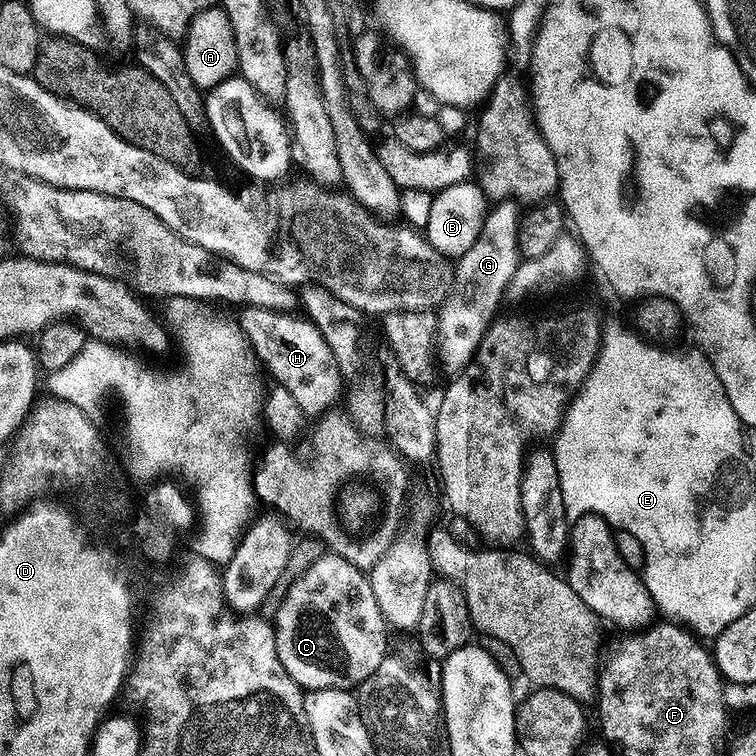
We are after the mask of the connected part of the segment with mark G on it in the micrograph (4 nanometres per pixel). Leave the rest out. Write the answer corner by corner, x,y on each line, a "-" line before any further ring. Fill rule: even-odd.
508,202
491,207
481,224
478,238
470,250
455,261
450,287
436,312
434,337
435,355
440,355
440,364
448,374
462,371
472,361
473,354
493,323
492,314
499,306
500,298
502,300
507,293
510,278
514,278
516,265
522,259
516,249
520,221
515,210

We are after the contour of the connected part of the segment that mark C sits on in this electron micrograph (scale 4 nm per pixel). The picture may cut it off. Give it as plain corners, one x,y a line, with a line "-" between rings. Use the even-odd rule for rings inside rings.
326,554
290,586
284,595
284,601
275,609
274,627
276,629
276,649
278,658
294,678
301,689
321,692
331,688
359,689
364,681
382,666
385,656
389,655
388,631
389,625
378,606
378,598
374,598
372,581
366,575
365,569
356,568
346,558
335,554

